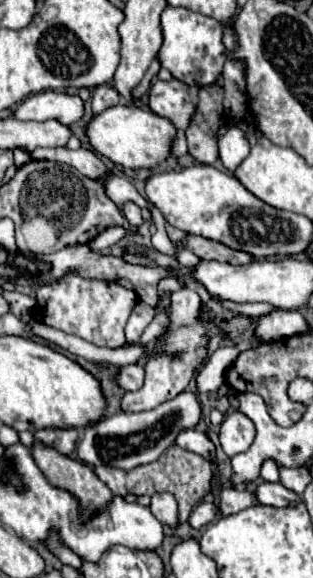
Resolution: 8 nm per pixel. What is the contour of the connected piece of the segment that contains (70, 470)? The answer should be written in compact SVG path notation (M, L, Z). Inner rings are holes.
M35 442L31 446L31 454L51 484L63 486L79 498L85 516L95 510L101 510L111 500L113 494L109 486L99 480L99 476L89 464L69 458L57 452L55 448L45 446L43 442Z

